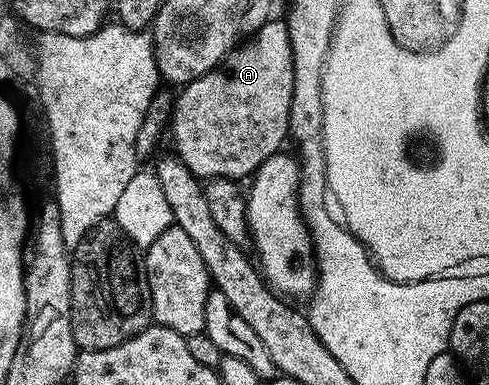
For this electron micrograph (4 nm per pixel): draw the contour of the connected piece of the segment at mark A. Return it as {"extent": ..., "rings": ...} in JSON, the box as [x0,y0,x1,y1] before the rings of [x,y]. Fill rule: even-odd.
{"extent":[169,17,293,180],"rings":[[[272,17],[250,39],[239,44],[212,71],[197,77],[175,95],[169,135],[175,138],[174,154],[195,175],[196,179],[246,180],[269,157],[284,150],[289,136],[289,105],[293,101],[293,49],[289,45],[287,24]]]}

